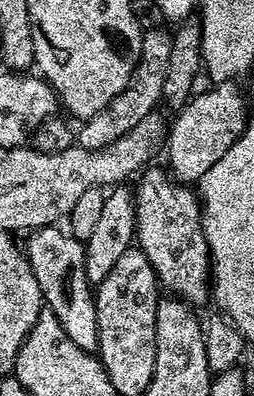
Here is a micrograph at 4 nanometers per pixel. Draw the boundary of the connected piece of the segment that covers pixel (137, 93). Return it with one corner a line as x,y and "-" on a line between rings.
158,27
149,28
144,32
140,57
126,90
122,90
122,94
114,97
110,107
98,110
98,114
94,114
89,120
79,125
79,147
91,150
110,146
118,138
122,138
122,134
134,130
134,126
138,126
138,122
142,122
146,114
157,111
162,100
162,82
166,82
166,65
170,63
170,46
172,45
171,35
164,31
163,27

